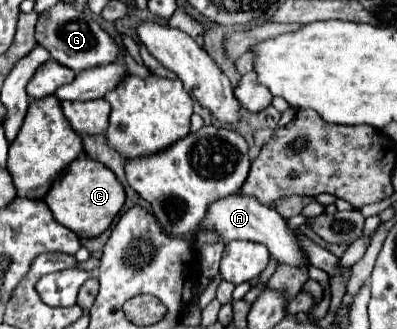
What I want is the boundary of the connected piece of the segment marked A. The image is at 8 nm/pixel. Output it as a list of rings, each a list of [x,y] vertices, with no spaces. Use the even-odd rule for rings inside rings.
[[[232,195],[232,197],[226,197],[226,199],[214,203],[214,207],[210,207],[210,215],[206,215],[206,219],[202,221],[202,227],[216,229],[218,235],[222,235],[222,241],[226,241],[226,243],[232,239],[246,239],[246,241],[262,243],[268,247],[270,257],[282,265],[290,265],[296,269],[310,267],[310,261],[308,261],[306,253],[302,251],[298,237],[290,231],[286,221],[278,215],[276,209],[260,205],[254,197]]]

